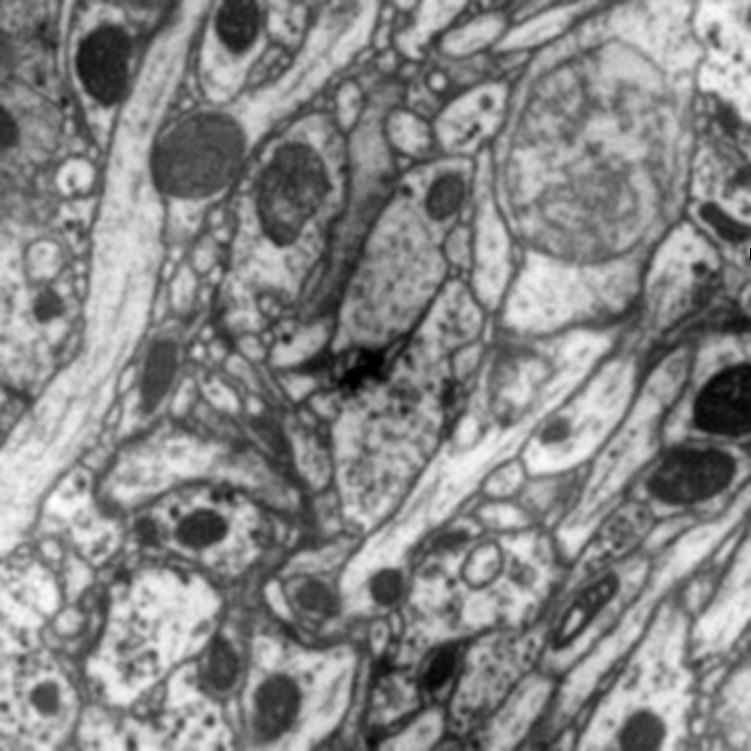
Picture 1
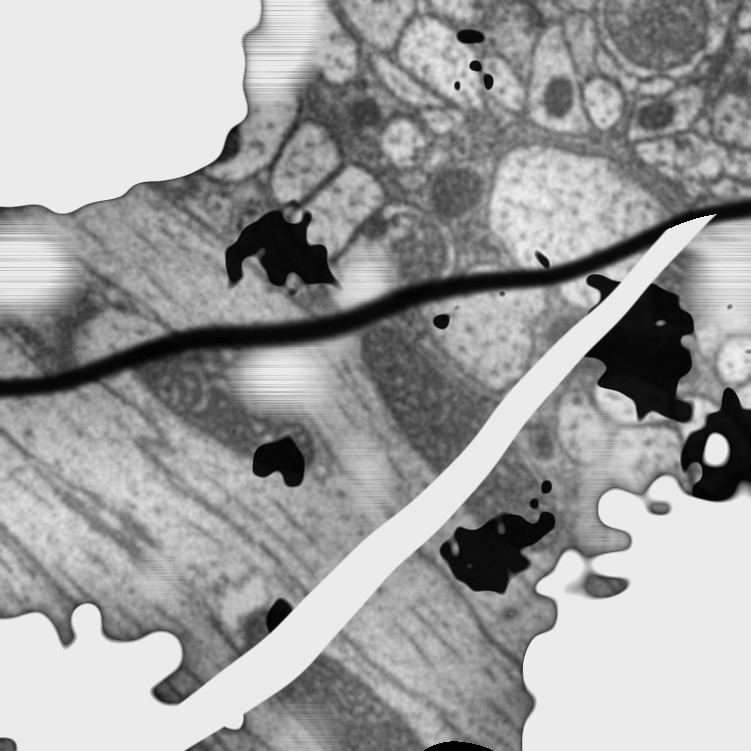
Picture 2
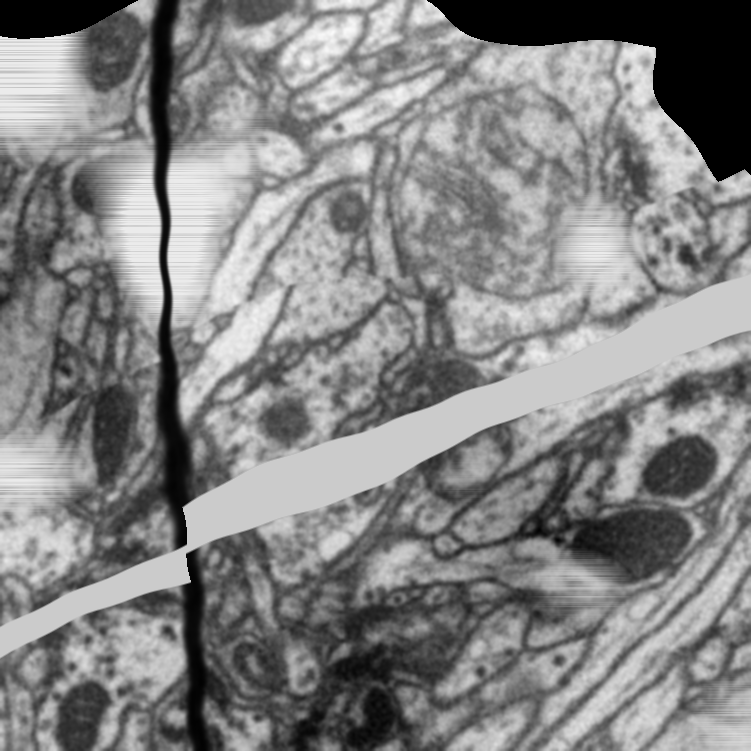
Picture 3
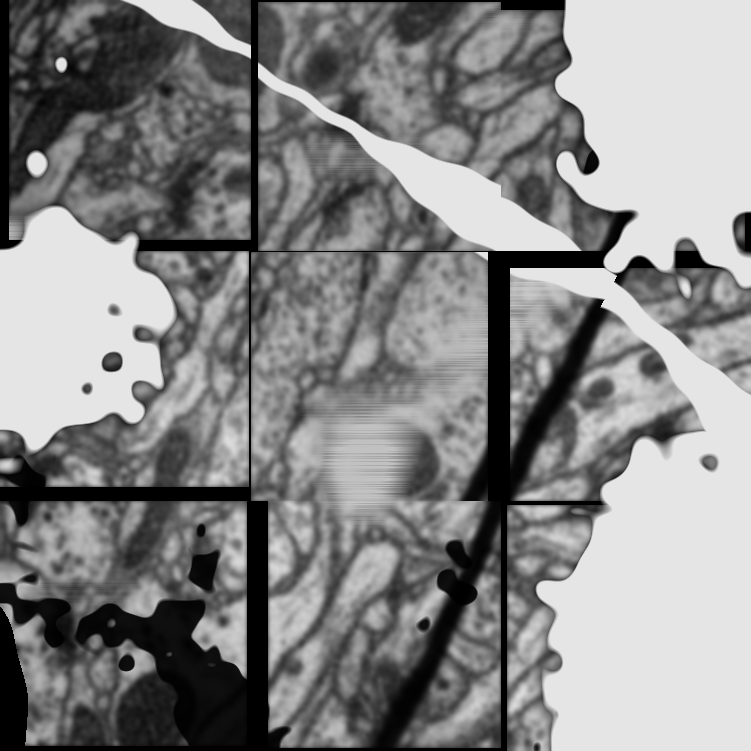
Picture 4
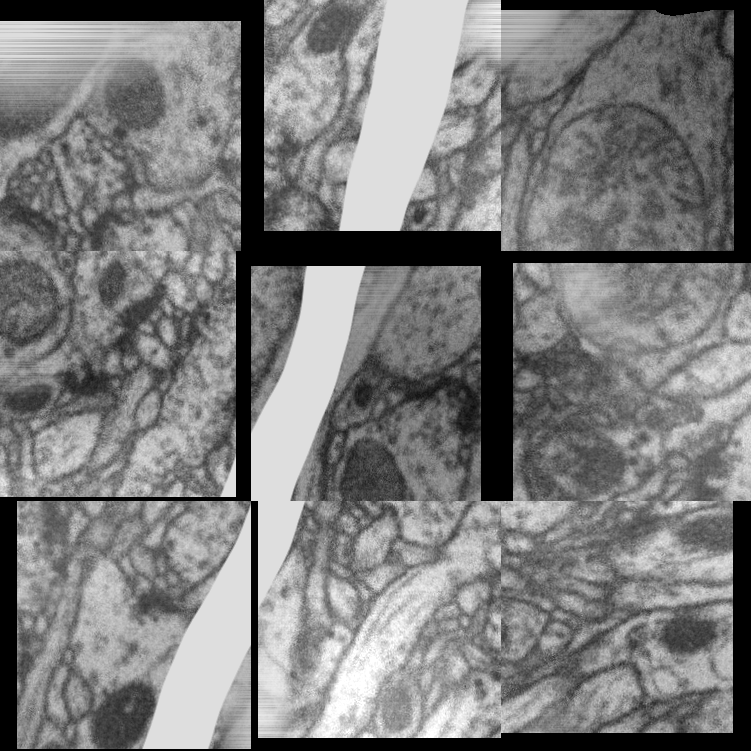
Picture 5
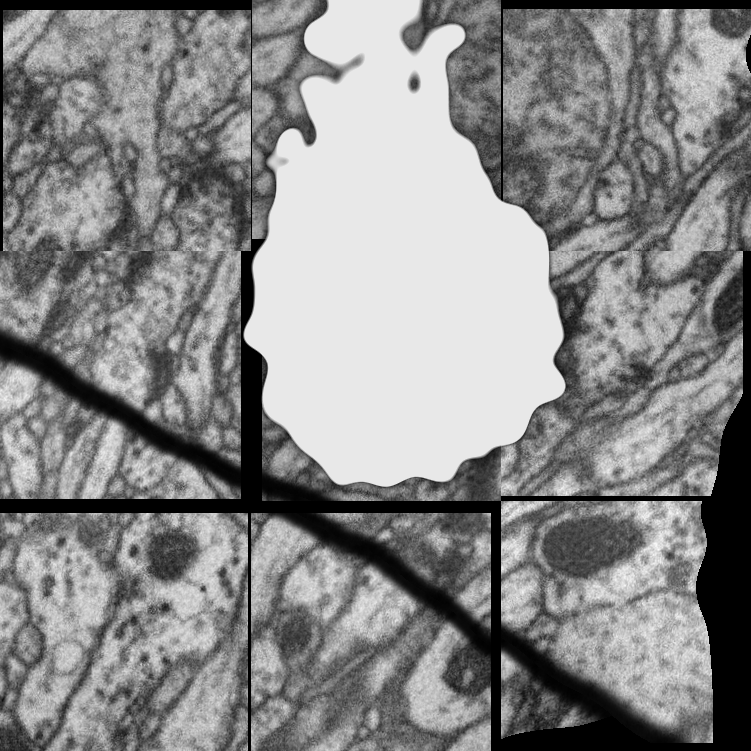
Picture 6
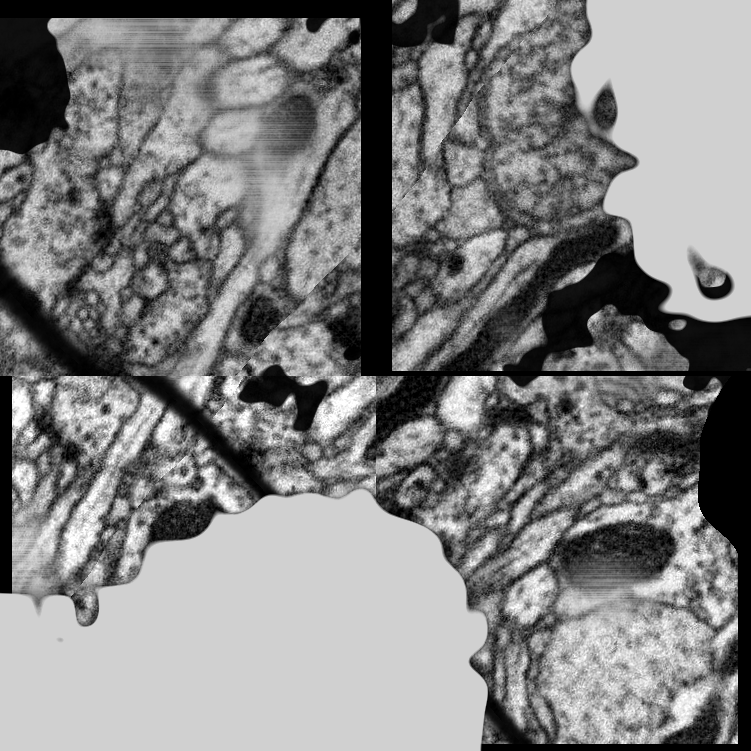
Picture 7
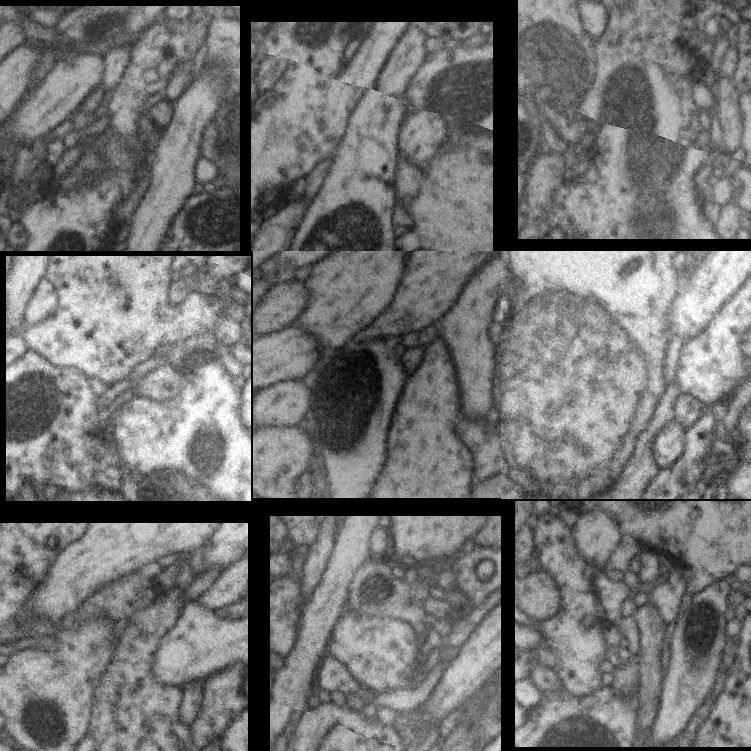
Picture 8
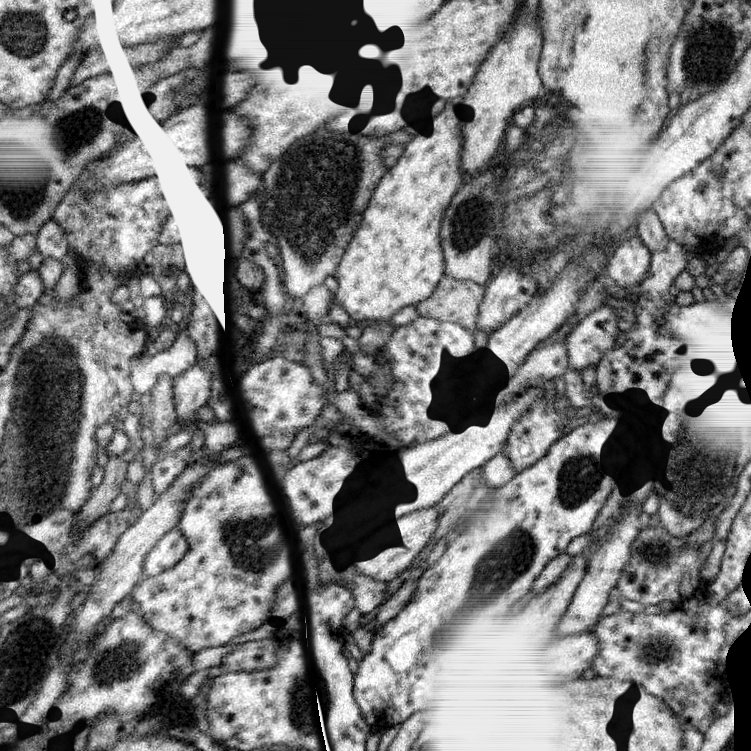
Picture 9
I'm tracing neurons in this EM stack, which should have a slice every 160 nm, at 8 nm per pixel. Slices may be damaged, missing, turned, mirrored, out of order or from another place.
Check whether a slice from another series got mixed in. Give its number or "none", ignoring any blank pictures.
2

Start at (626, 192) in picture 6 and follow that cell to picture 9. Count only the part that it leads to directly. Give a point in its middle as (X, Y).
(629, 265)

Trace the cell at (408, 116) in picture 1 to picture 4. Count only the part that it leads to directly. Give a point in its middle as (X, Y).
(449, 145)

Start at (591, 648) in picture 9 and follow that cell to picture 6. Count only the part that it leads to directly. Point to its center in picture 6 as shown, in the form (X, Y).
(517, 602)

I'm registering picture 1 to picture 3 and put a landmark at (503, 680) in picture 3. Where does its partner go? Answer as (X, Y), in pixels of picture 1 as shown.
(563, 608)

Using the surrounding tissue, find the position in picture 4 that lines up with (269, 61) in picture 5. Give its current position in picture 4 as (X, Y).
(347, 61)

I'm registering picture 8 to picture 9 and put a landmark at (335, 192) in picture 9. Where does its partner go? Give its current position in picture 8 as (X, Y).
(363, 410)

